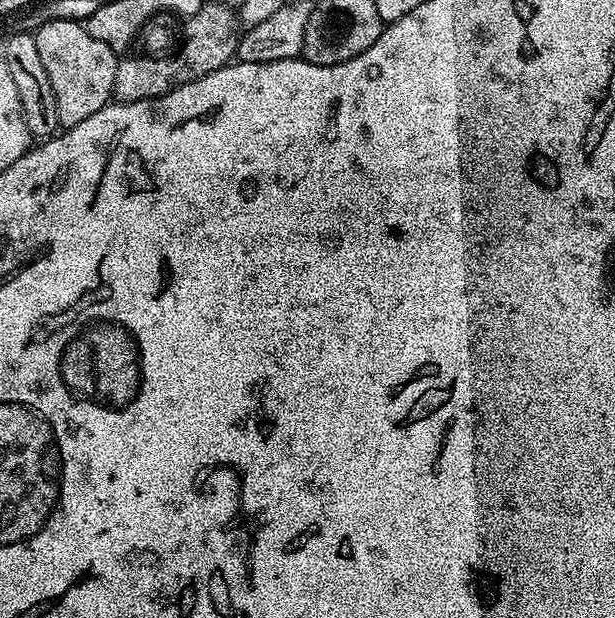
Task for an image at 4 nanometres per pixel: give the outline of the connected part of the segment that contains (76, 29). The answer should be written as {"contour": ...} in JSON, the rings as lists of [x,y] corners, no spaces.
{"contour":[[[53,19],[35,32],[35,45],[47,69],[47,81],[51,81],[51,93],[55,93],[57,126],[68,129],[87,121],[91,113],[99,113],[113,99],[115,69],[118,52],[111,50],[103,41],[91,37],[91,33],[75,19]]]}

